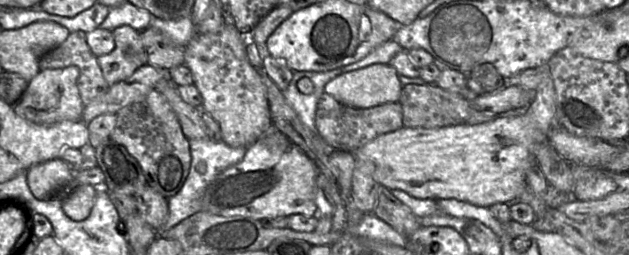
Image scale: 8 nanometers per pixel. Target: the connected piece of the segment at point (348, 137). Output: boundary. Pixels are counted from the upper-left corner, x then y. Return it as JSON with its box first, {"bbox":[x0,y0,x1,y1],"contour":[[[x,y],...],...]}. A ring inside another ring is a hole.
{"bbox":[315,92,403,152],"contour":[[[325,92],[319,98],[315,124],[320,137],[334,150],[355,152],[379,135],[403,127],[403,113],[399,102],[385,103],[371,108],[355,108],[340,103]]]}

